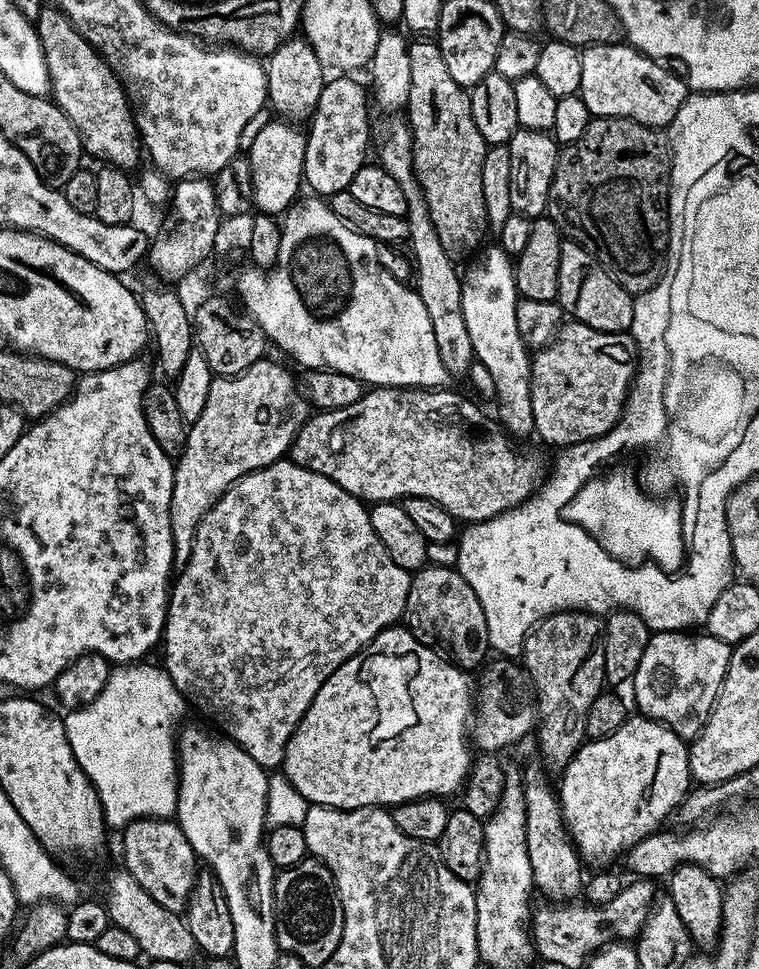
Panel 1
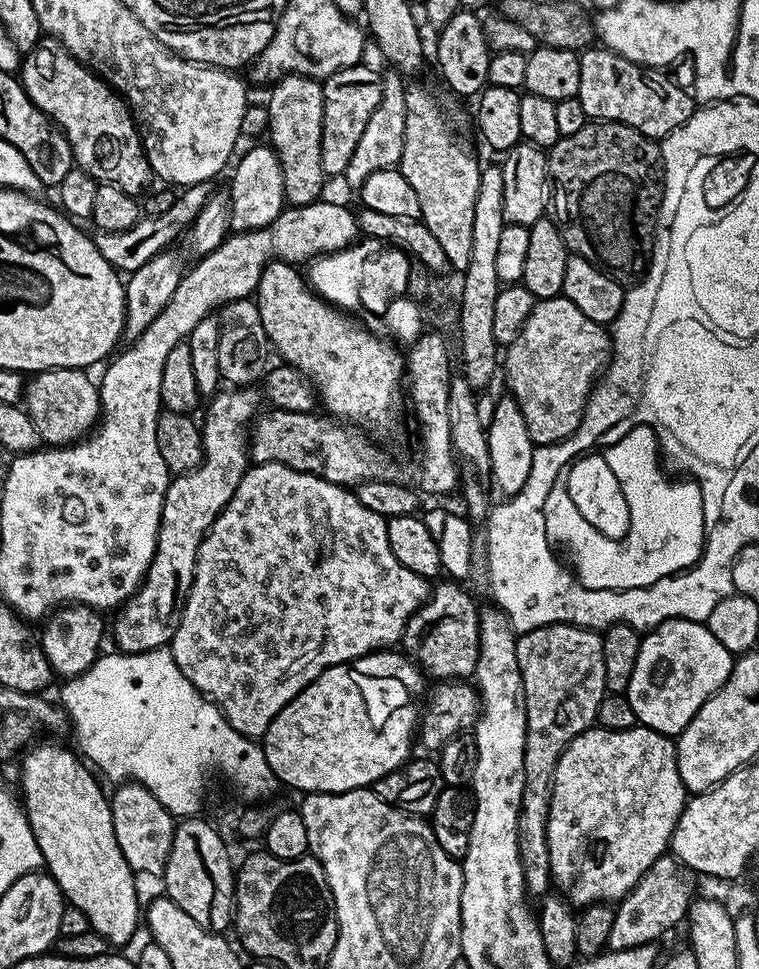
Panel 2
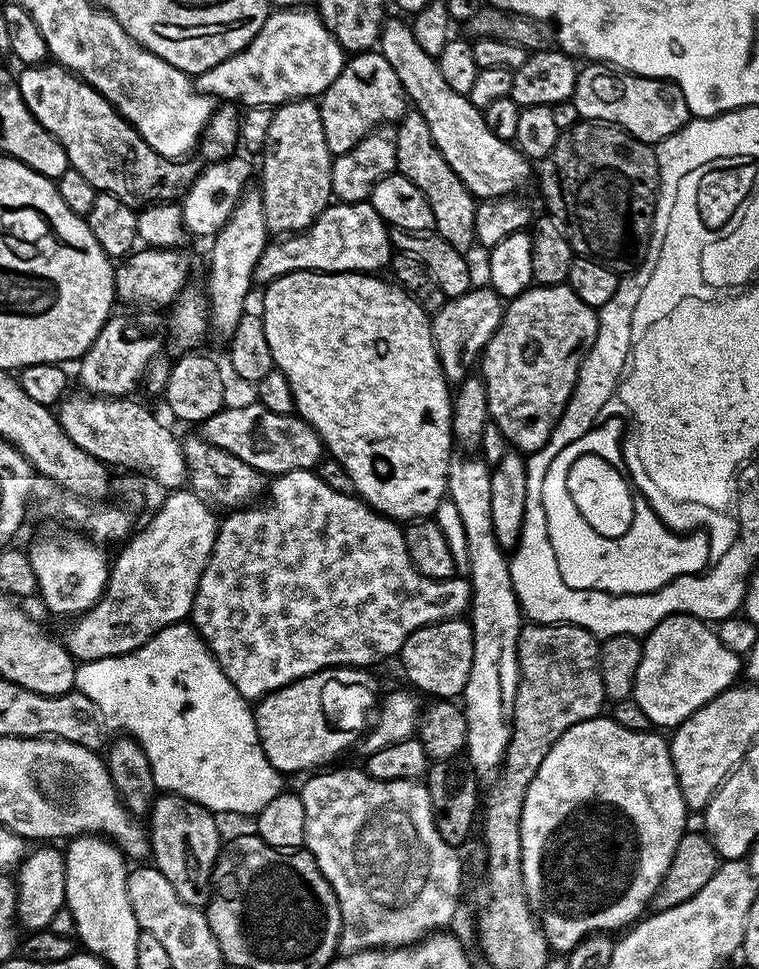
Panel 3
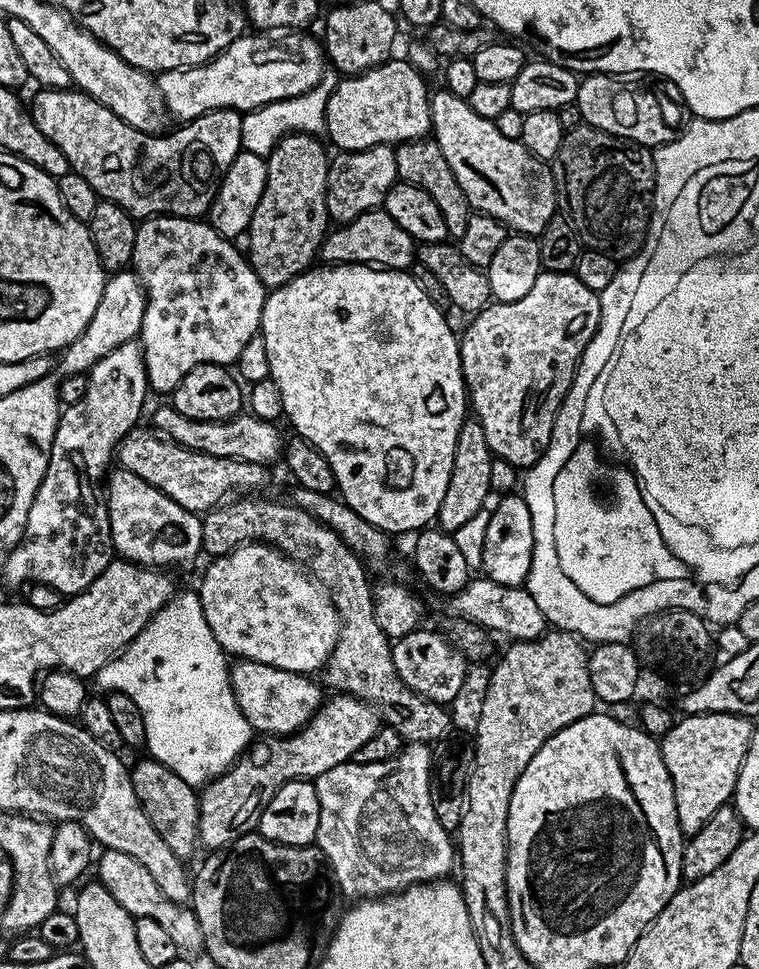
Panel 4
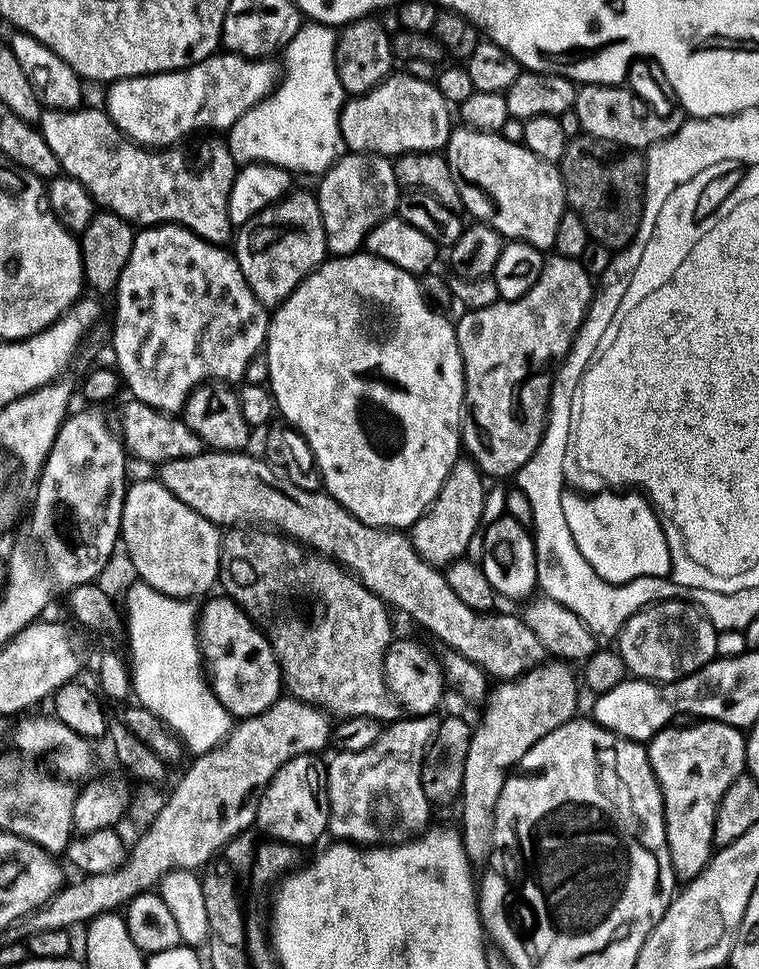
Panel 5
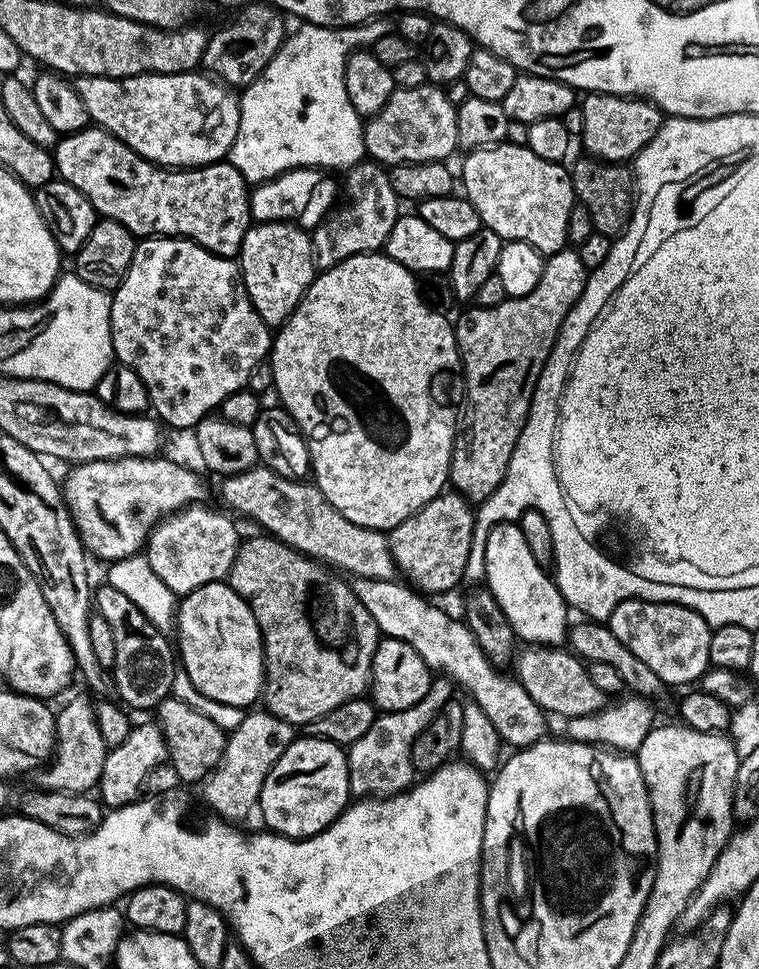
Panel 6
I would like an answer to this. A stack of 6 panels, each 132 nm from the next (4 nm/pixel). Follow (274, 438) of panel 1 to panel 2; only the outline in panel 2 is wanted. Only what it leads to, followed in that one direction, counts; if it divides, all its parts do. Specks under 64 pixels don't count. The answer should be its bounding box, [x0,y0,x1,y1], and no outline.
[115,386,262,653]

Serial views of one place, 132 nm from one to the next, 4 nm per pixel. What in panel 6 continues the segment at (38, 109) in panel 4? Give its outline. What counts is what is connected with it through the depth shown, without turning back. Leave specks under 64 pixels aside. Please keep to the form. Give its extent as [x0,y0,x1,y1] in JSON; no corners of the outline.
[54,126,253,257]

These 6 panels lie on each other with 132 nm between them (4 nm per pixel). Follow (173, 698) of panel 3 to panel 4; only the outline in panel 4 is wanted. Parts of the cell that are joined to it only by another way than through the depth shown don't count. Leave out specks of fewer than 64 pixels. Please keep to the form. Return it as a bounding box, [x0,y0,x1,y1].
[94,591,254,786]

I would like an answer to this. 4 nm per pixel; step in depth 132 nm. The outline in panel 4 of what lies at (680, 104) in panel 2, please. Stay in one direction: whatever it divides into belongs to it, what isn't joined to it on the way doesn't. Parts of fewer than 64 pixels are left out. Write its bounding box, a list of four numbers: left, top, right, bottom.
[575,74,674,150]

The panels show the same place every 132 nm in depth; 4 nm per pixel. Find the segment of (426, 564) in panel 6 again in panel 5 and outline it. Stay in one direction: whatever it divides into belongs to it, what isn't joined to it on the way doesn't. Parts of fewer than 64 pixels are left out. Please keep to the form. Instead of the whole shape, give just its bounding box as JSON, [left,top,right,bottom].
[410,458,486,570]

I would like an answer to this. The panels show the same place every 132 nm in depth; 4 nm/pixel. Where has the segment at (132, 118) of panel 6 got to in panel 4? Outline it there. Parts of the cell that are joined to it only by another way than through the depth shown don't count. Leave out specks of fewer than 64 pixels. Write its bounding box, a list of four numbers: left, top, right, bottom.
[155,30,326,122]

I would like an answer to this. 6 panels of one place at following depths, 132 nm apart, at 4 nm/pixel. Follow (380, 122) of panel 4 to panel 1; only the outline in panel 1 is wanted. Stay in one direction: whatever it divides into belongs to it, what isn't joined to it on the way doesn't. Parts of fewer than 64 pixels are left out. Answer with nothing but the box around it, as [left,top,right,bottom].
[303,74,370,198]

